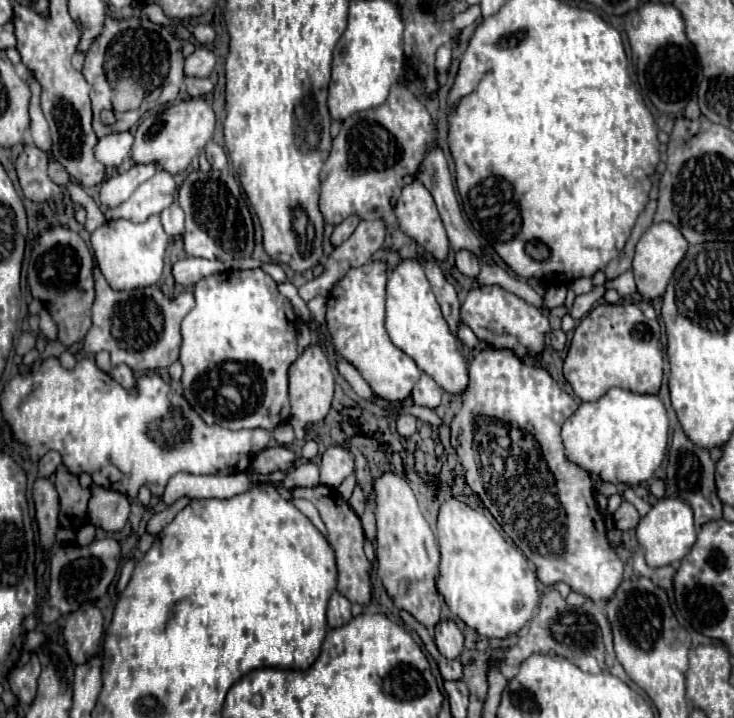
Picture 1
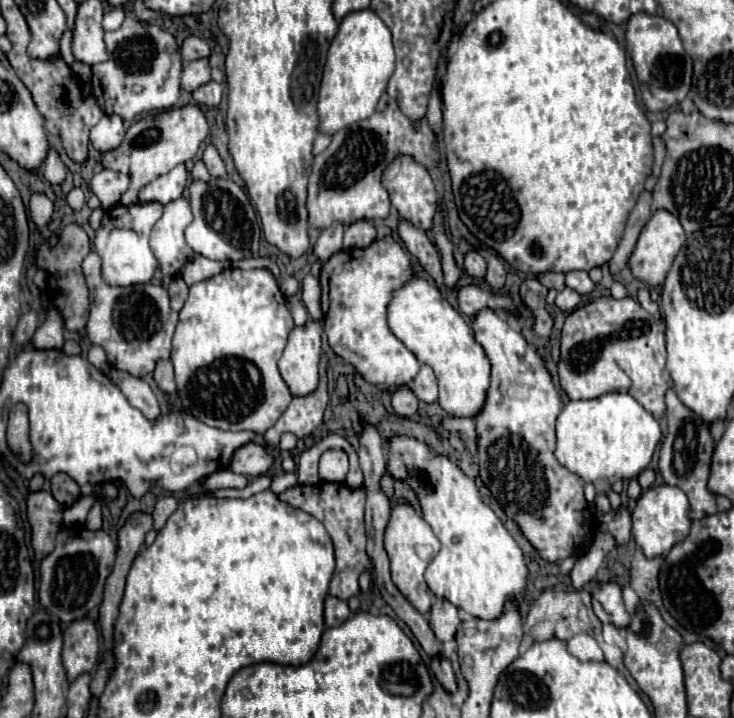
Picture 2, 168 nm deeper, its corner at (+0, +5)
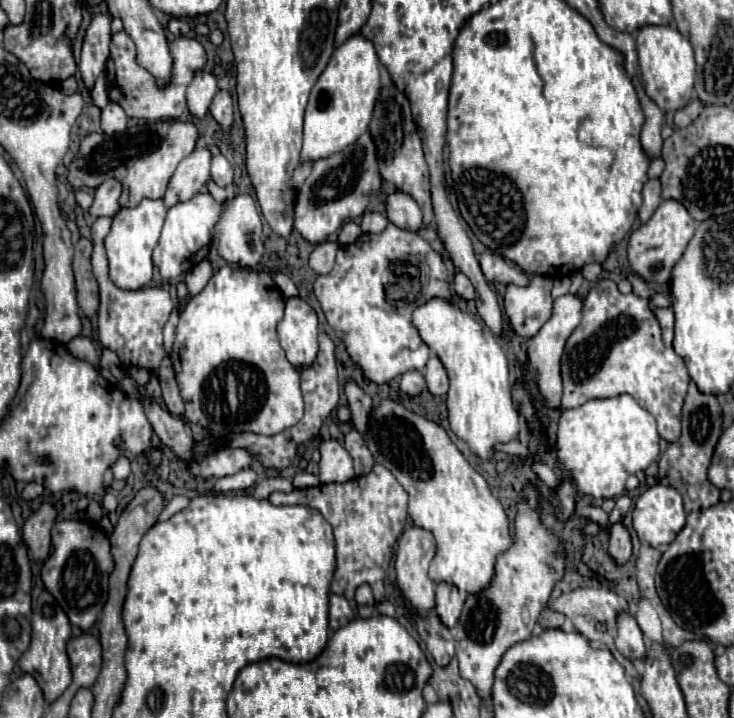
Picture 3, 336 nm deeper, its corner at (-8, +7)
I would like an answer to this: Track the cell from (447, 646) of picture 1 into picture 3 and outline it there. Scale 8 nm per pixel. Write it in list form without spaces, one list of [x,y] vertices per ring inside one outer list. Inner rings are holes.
[[[437,583],[437,615],[439,619],[447,625],[447,627],[453,627],[459,619],[459,613],[461,613],[461,607],[463,607],[463,599],[457,591],[455,585],[449,585],[449,583]]]

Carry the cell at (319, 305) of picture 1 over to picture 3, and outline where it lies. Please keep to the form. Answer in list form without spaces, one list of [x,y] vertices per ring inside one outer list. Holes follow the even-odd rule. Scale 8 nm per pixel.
[[[287,297],[285,315],[277,323],[277,337],[287,359],[297,367],[311,365],[317,357],[317,315],[301,297]]]

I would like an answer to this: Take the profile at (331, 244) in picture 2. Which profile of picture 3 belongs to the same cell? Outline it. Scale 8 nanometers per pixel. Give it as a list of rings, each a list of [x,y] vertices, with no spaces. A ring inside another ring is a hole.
[[[325,241],[325,243],[319,243],[319,245],[313,249],[311,257],[309,257],[309,267],[311,267],[317,275],[329,273],[329,269],[333,269],[337,249],[339,249],[337,241]]]

